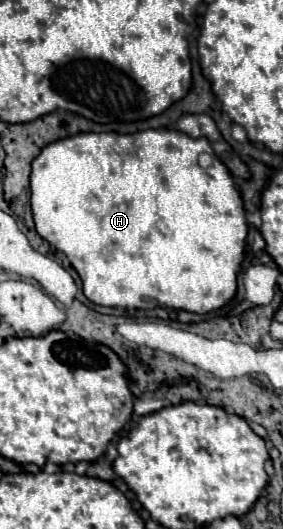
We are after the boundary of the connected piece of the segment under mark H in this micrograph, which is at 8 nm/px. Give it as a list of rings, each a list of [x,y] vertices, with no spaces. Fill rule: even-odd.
[[[147,129],[139,133],[79,133],[67,139],[59,139],[55,143],[45,145],[45,149],[31,163],[31,209],[37,233],[47,239],[57,251],[63,251],[75,271],[81,277],[83,293],[95,305],[105,307],[123,307],[123,309],[153,309],[153,307],[171,307],[185,309],[193,313],[209,313],[223,307],[233,299],[237,291],[237,273],[243,261],[247,223],[243,213],[243,201],[235,183],[229,175],[229,169],[213,157],[213,163],[203,169],[197,163],[201,153],[211,153],[209,141],[205,137],[193,139],[175,129]]]

